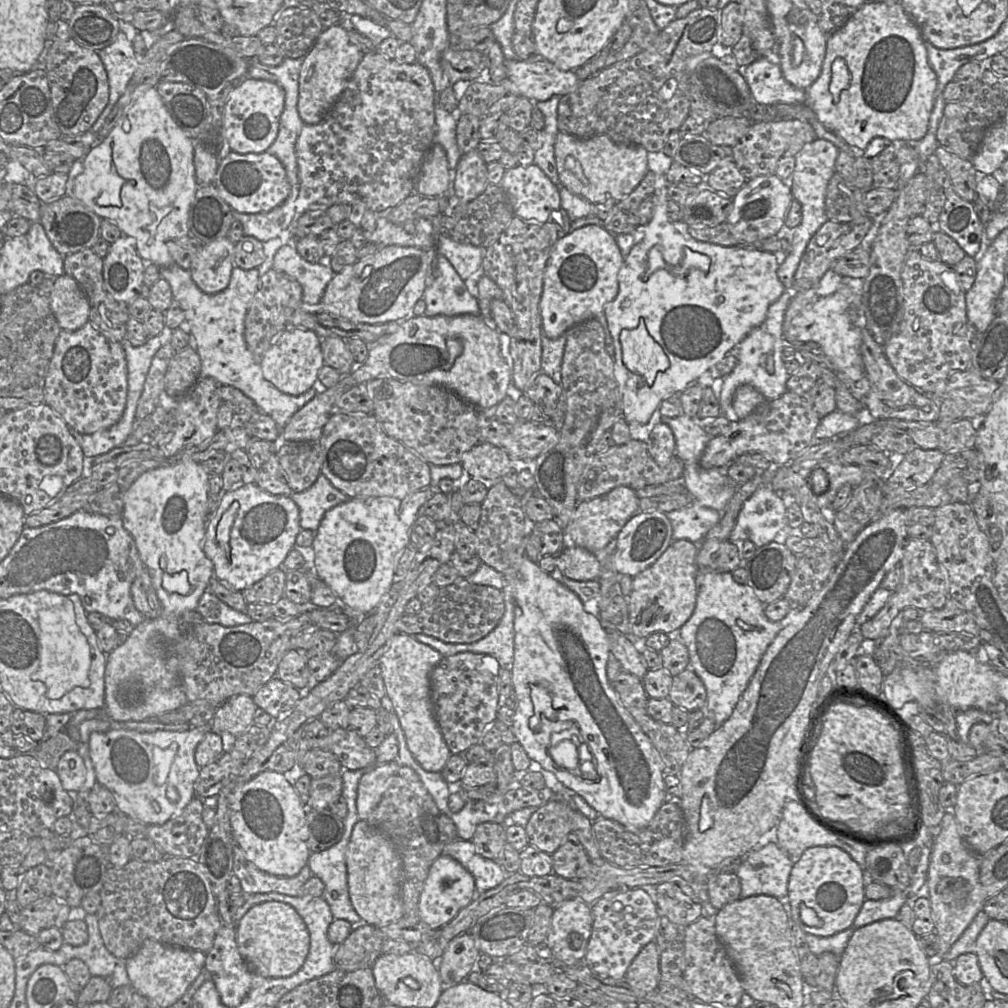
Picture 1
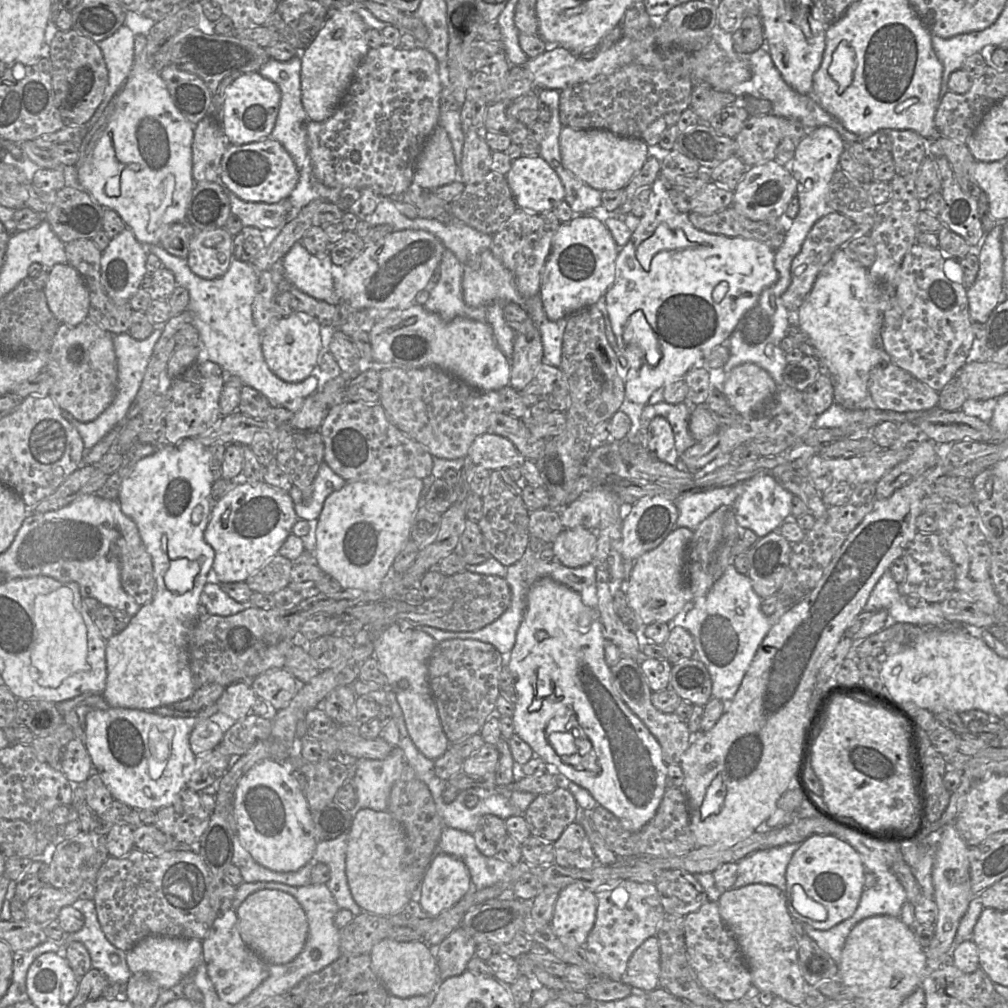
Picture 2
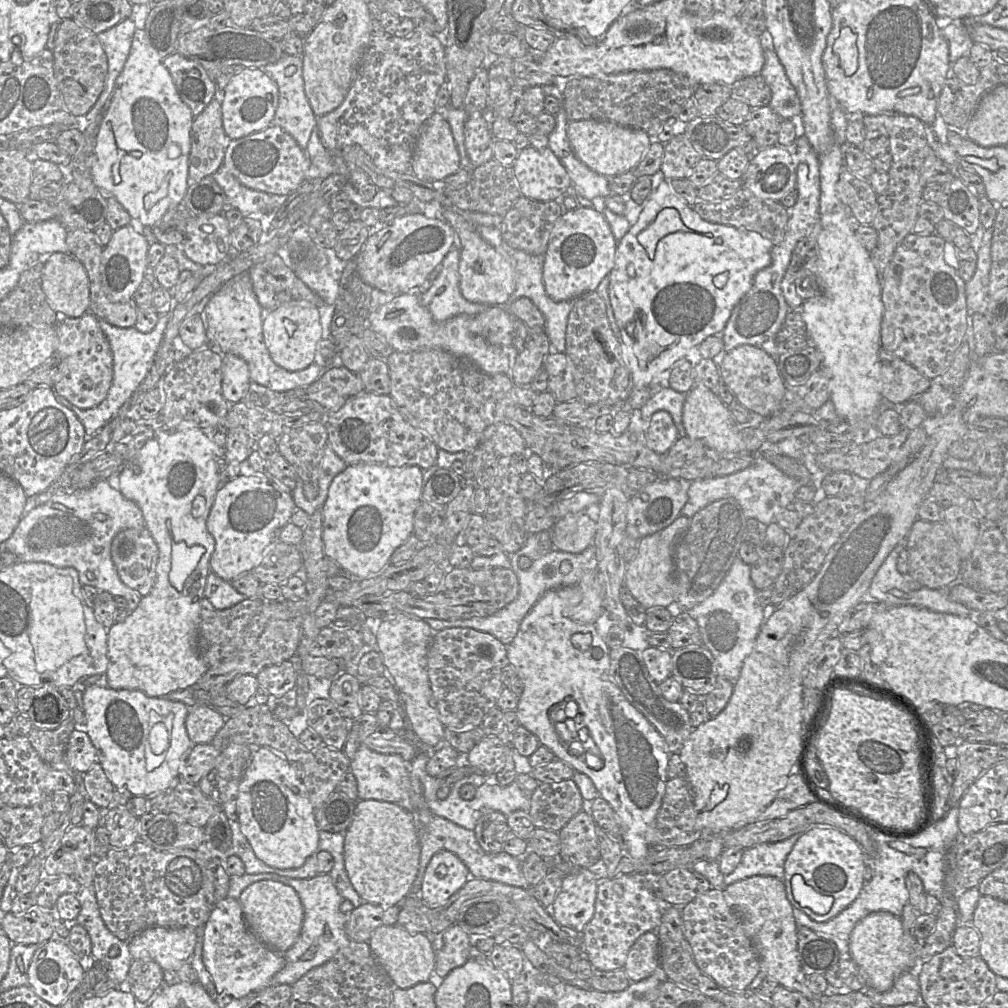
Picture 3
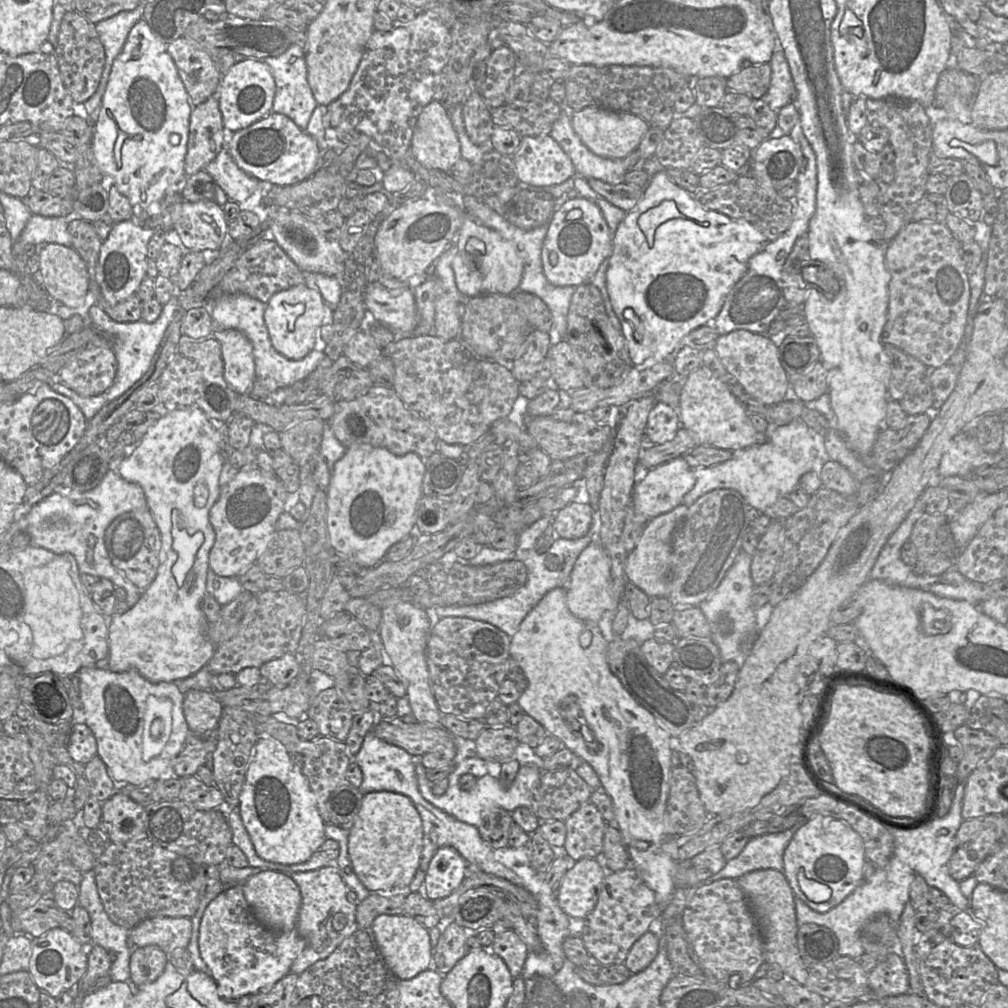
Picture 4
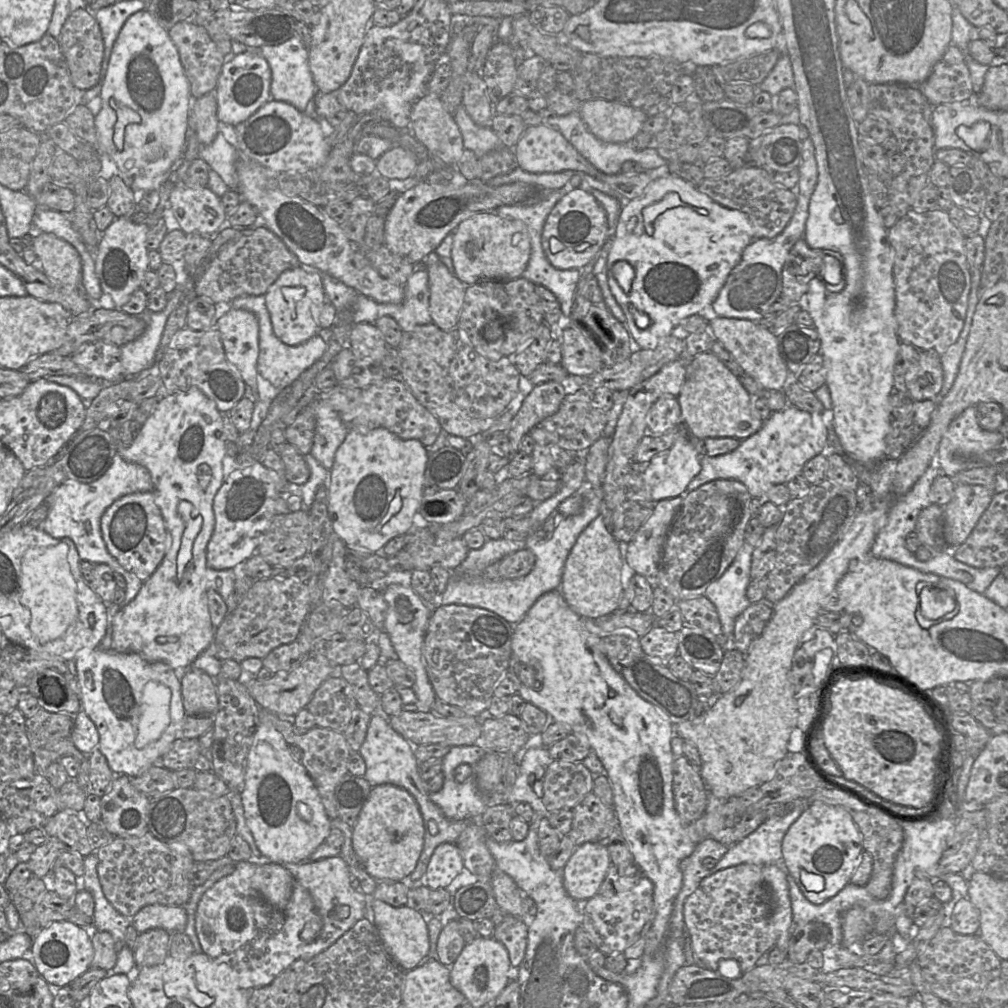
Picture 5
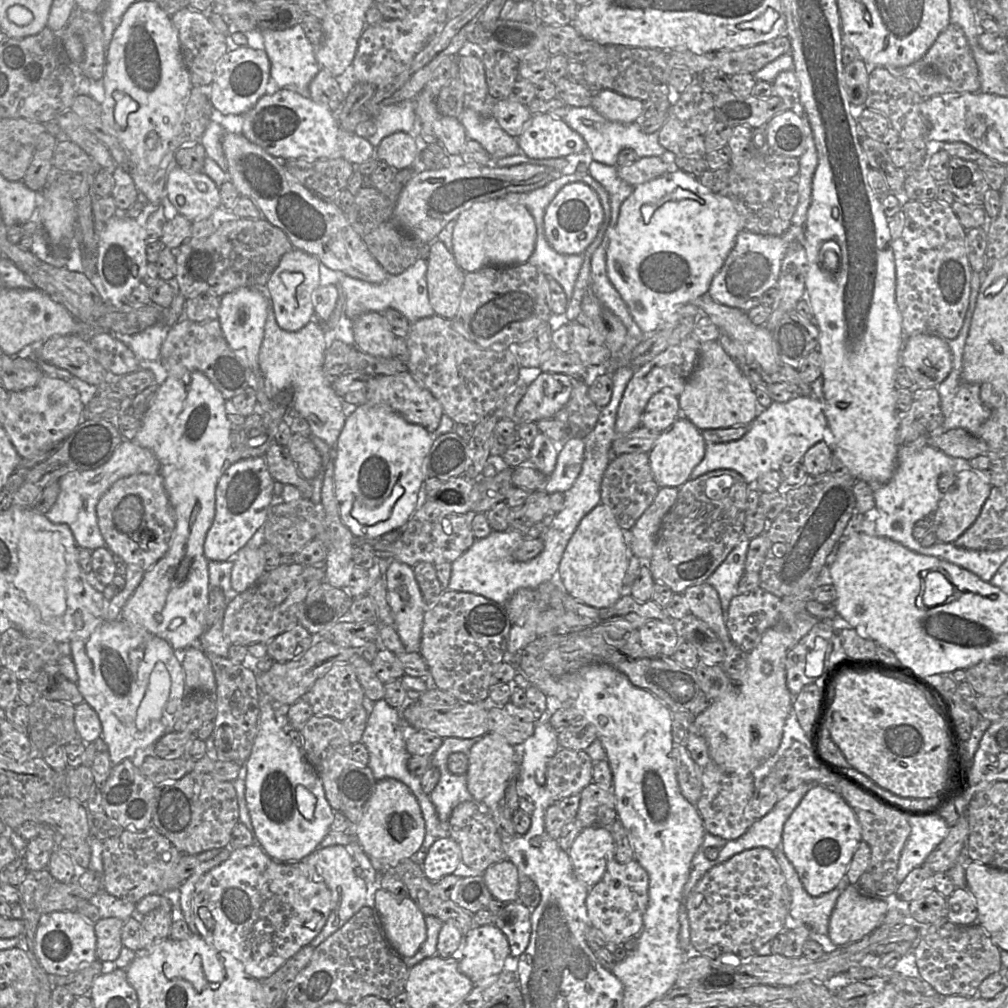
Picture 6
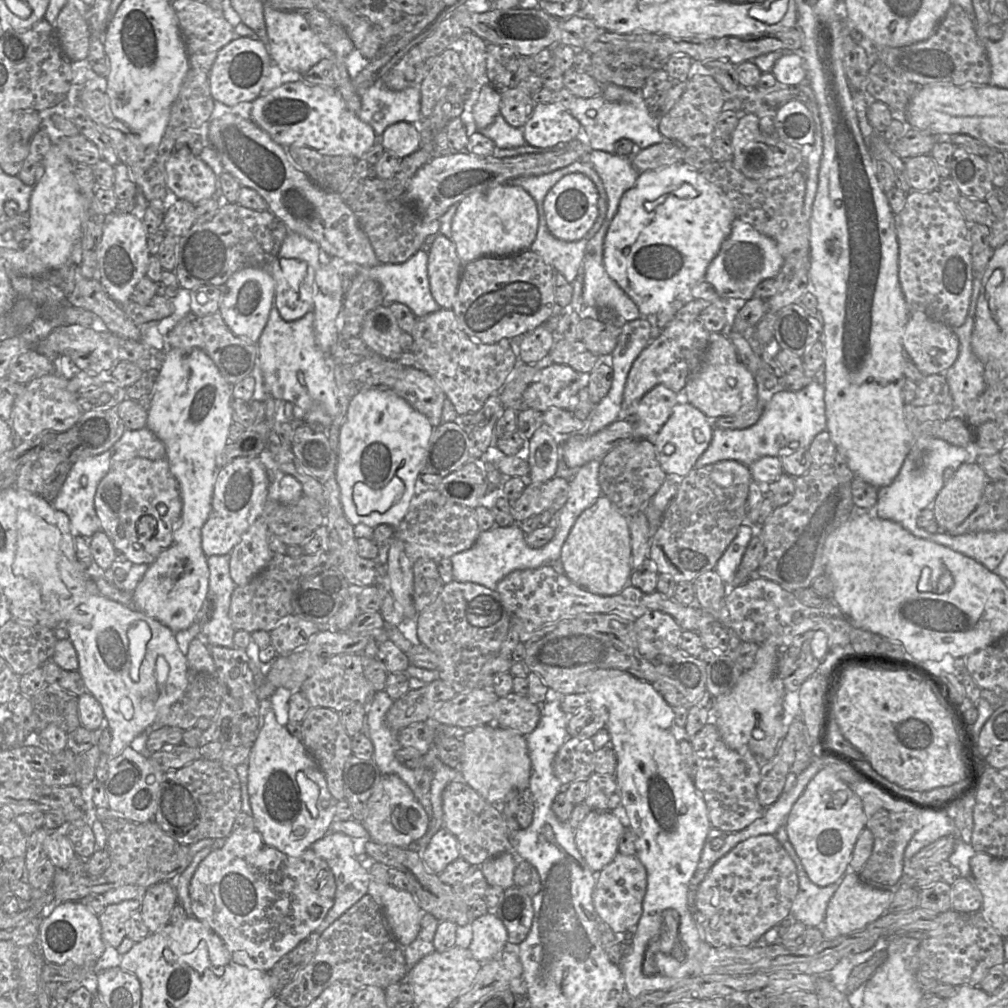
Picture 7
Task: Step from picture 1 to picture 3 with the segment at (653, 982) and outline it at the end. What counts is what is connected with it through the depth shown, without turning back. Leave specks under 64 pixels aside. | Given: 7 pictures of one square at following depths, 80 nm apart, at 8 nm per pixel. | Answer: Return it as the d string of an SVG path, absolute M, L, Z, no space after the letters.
M654 931L640 936L631 947L624 966L632 983L650 977L659 967L659 938Z

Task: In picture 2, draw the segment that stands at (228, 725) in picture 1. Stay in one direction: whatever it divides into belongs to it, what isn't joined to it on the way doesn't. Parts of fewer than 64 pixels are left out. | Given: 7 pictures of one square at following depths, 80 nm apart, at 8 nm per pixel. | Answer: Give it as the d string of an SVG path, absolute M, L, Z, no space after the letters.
M237 681L225 687L218 700L218 712L239 721L252 712L255 699L251 682Z

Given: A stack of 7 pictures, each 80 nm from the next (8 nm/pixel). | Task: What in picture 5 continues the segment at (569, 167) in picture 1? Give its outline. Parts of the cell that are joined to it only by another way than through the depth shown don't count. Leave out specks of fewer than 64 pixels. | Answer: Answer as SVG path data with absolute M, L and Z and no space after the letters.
M603 99L582 103L578 110L588 130L608 143L628 143L642 130L646 114L619 102Z

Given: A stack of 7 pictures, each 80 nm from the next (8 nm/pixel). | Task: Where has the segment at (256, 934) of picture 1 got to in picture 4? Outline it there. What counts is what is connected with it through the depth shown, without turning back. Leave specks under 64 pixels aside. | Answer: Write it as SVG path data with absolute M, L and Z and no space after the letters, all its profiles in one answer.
M263 870L244 882L242 890L256 920L267 929L281 933L290 931L298 925L301 894L295 881L277 870Z

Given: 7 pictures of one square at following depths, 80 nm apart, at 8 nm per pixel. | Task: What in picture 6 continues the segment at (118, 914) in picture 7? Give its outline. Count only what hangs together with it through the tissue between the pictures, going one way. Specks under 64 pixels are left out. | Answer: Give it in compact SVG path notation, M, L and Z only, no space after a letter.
M100 918L95 924L97 960L116 961L122 942L121 933L124 922L118 918Z

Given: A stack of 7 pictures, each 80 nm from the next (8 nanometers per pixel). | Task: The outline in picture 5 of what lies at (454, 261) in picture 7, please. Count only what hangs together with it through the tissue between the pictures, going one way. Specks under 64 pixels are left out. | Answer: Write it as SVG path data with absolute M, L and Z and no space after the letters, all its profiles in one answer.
M438 259L427 268L429 311L433 323L441 330L457 328L466 285Z

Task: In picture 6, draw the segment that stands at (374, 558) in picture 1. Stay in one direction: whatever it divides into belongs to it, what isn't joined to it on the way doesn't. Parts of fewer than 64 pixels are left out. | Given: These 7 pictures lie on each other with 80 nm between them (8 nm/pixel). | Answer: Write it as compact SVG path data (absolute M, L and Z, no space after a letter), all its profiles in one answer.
M382 406L351 407L338 438L334 460L335 495L343 524L358 539L378 539L383 534L402 529L416 511L423 483L423 463L435 440L435 434L423 426L407 422Z

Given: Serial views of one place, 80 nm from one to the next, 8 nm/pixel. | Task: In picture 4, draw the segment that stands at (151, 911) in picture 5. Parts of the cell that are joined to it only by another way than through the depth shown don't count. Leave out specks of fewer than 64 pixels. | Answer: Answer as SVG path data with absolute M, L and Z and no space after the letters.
M186 917L149 918L130 930L133 947L156 945L168 955L176 948L187 948L192 934L192 922Z

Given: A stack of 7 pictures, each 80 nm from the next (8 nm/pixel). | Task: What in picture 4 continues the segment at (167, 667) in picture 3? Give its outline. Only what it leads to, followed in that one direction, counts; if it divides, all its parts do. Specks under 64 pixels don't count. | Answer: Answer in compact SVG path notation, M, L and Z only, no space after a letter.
M197 407L165 411L147 430L135 449L121 459L118 472L124 480L136 483L143 489L147 507L160 531L162 546L154 580L142 591L133 607L123 614L113 615L108 628L109 670L135 670L153 683L174 682L194 675L207 666L213 657L215 647L207 634L209 622L202 612L201 601L206 593L209 552L215 542L209 512L220 493L222 465L218 432L210 418Z

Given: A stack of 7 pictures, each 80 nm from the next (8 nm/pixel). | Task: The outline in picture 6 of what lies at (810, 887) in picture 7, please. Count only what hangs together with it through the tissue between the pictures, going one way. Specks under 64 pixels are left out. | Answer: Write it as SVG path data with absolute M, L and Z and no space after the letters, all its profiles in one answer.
M782 841L774 854L790 893L788 924L807 925L815 933L828 935L829 920L837 898L849 884L846 875L833 890L814 897L804 889L795 868L783 851Z

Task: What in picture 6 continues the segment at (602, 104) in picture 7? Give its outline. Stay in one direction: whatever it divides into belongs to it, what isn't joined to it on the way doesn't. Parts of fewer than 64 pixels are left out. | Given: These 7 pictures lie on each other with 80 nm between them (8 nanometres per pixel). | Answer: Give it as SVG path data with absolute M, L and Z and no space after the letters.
M552 98L546 103L548 113L563 120L584 139L592 154L592 160L618 167L619 152L624 148L630 148L634 150L638 158L657 156L661 157L668 164L674 165L676 156L661 146L658 140L658 133L644 132L639 121L630 124L612 122L600 115L591 105L572 107L557 98Z

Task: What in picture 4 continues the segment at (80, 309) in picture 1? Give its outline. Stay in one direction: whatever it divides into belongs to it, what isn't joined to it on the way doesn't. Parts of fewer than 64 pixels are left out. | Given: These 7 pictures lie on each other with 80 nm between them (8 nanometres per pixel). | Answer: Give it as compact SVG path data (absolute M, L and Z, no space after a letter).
M47 243L37 247L39 280L46 292L70 309L82 309L89 290L86 264L71 246Z

